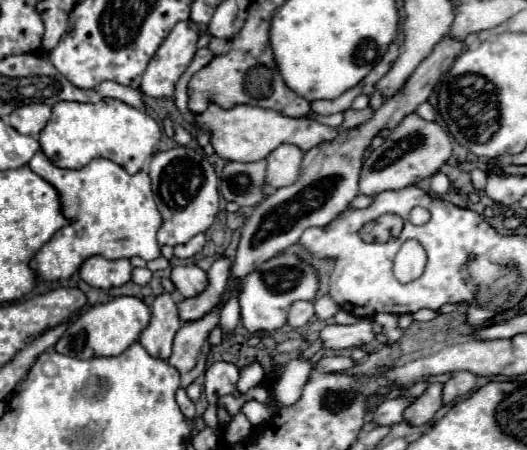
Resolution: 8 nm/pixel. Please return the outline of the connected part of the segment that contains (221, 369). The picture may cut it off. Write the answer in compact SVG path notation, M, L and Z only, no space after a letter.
M228 361L212 363L206 369L206 383L204 383L204 391L206 391L210 405L214 405L224 395L232 395L236 391L236 381L238 381L236 365Z

